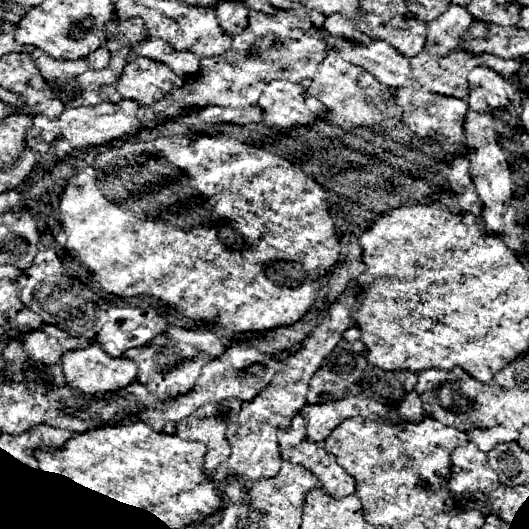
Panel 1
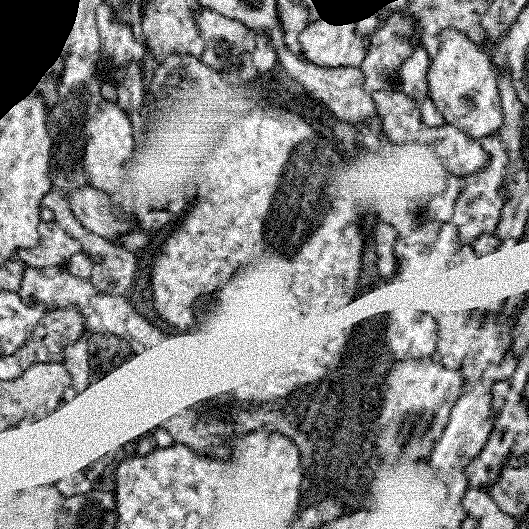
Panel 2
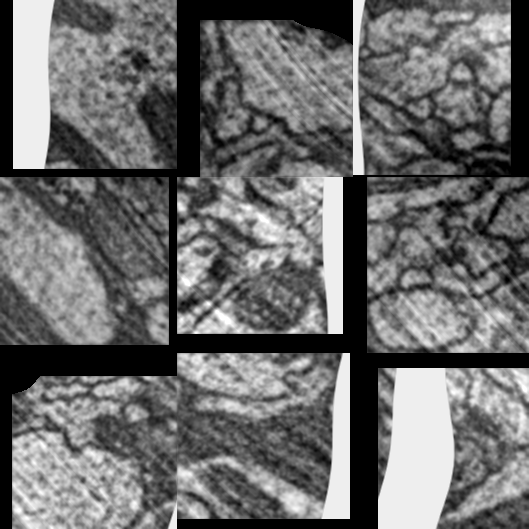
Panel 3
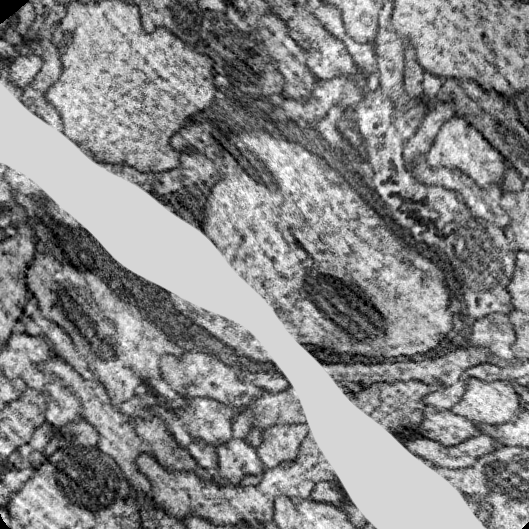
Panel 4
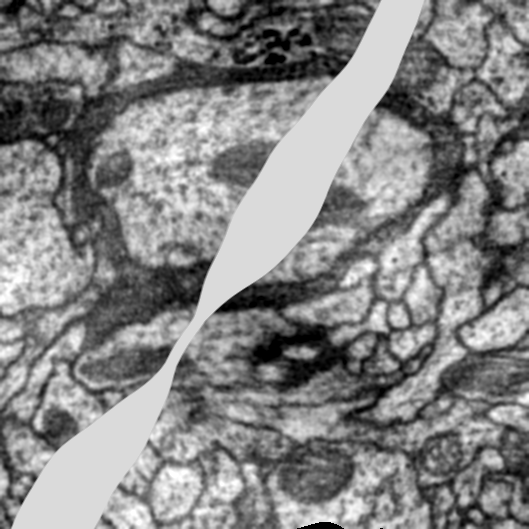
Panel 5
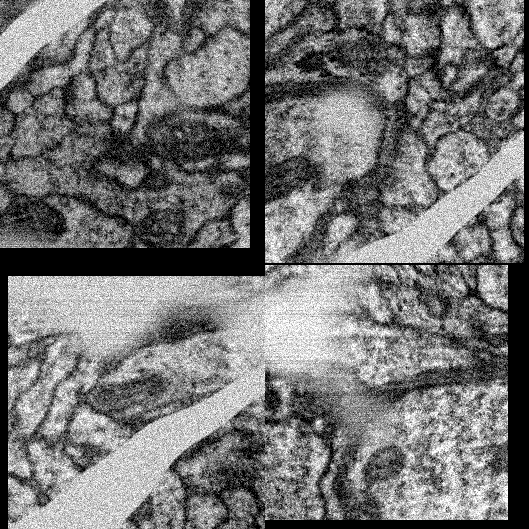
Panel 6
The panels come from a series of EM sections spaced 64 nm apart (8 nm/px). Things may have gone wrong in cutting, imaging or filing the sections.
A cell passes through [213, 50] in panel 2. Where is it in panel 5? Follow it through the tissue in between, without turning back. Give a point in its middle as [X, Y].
[510, 68]

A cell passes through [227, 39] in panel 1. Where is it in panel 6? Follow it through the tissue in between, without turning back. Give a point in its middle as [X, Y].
[126, 81]

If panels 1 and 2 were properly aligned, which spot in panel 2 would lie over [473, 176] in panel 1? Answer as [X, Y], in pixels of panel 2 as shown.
[335, 515]

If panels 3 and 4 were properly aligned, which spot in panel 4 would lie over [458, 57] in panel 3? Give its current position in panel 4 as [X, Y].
[248, 422]

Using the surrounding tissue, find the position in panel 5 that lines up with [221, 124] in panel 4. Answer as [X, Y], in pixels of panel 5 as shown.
[82, 170]

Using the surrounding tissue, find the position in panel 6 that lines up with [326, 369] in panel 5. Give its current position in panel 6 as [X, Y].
[36, 119]

